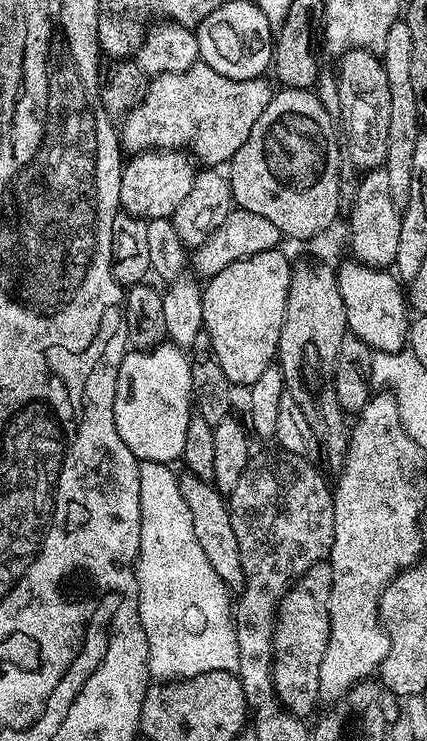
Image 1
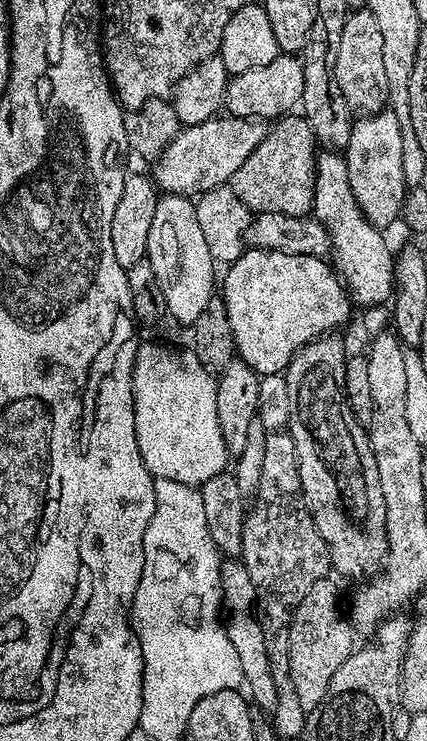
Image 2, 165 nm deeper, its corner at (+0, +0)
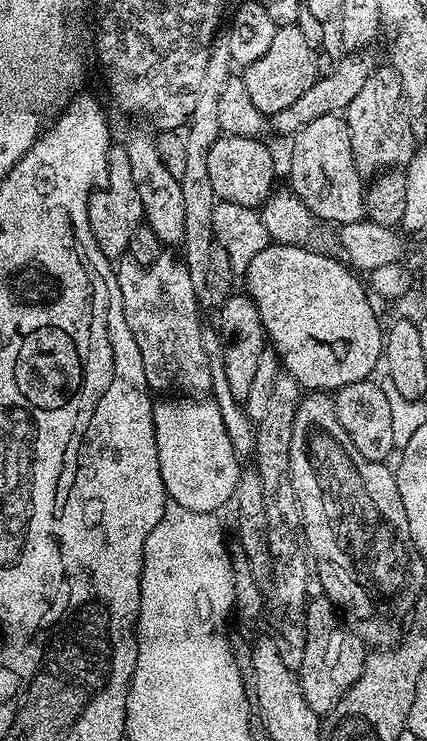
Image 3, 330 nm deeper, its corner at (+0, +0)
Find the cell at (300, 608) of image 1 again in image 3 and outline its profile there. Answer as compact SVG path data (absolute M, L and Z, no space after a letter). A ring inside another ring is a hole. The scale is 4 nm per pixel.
M316 594L309 599L306 614L306 654L298 673L300 685L310 702L310 710L327 714L354 686L364 669L366 647L359 635L344 623L336 605L327 596Z

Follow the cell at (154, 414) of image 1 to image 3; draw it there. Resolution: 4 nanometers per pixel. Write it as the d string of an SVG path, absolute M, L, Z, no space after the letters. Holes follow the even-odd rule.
M170 396L161 400L164 401L157 401L153 405L152 417L165 495L192 513L217 513L227 501L229 503L235 497L242 471L240 458L226 432L220 407L213 399L204 396Z

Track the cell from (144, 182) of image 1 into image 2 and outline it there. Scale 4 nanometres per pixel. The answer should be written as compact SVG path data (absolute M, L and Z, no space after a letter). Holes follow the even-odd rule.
M231 114L181 127L174 142L154 161L154 183L161 193L189 198L225 187L238 166L267 138L268 130L269 125L263 120L247 120Z

